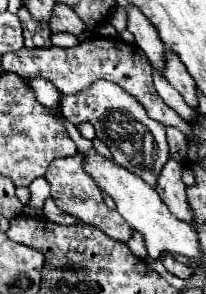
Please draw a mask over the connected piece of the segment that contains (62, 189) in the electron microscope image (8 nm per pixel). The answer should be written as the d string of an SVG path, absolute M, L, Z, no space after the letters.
M76 153L72 157L64 157L64 159L56 159L48 171L46 171L46 179L52 187L52 199L54 203L68 215L84 221L84 223L92 223L94 227L102 229L106 235L110 235L112 239L116 241L122 241L122 243L128 243L134 235L132 227L128 227L126 219L110 209L104 199L102 199L102 191L96 187L96 183L92 183L92 177L88 177L88 173L84 171L84 155L82 153Z

